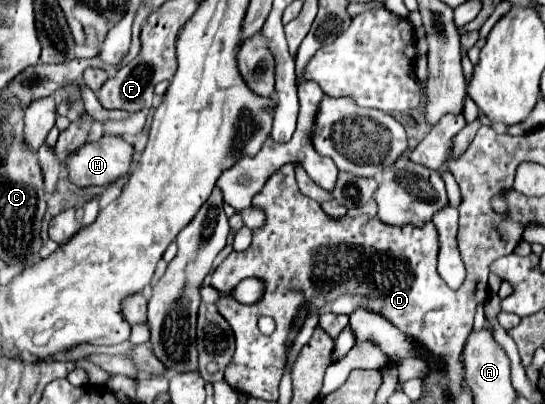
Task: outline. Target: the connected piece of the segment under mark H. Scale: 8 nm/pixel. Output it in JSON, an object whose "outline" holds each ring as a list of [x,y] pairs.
{"outline":[[[102,136],[96,142],[80,146],[68,160],[68,170],[70,170],[70,180],[76,186],[110,186],[118,178],[126,176],[130,170],[130,164],[134,160],[134,146],[122,140],[120,136]]]}

